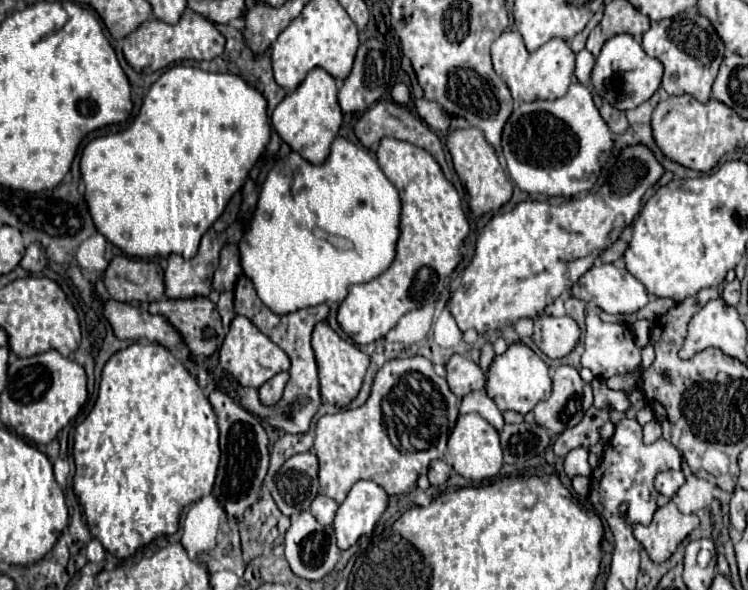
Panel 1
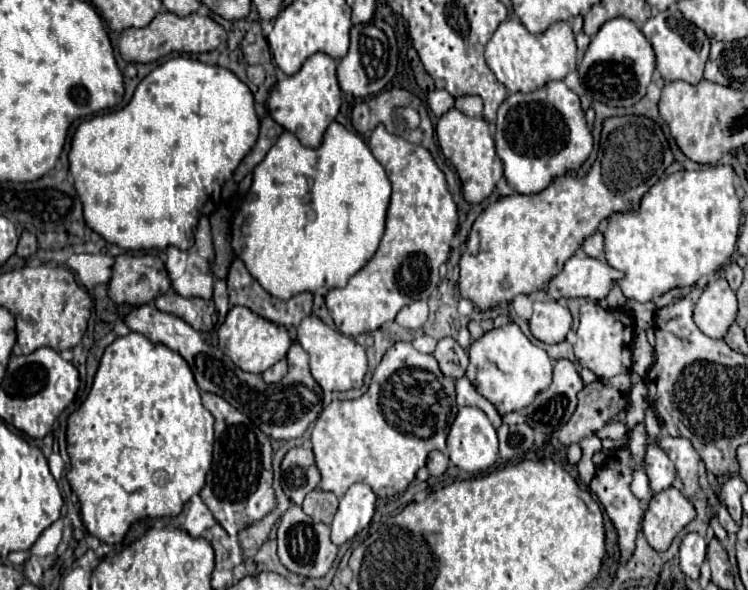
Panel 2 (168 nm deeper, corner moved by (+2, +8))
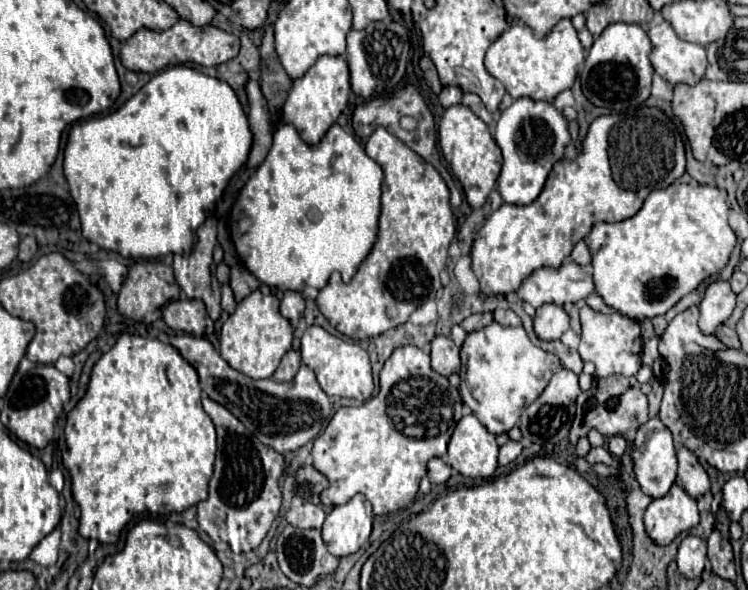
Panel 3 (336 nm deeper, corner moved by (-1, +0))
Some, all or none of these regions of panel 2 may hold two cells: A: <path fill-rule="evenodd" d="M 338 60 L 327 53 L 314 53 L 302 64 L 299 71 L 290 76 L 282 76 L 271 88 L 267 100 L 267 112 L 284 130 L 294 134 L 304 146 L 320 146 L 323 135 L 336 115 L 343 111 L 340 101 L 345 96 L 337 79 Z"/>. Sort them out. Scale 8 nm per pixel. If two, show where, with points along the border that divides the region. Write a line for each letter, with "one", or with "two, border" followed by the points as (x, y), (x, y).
A: one

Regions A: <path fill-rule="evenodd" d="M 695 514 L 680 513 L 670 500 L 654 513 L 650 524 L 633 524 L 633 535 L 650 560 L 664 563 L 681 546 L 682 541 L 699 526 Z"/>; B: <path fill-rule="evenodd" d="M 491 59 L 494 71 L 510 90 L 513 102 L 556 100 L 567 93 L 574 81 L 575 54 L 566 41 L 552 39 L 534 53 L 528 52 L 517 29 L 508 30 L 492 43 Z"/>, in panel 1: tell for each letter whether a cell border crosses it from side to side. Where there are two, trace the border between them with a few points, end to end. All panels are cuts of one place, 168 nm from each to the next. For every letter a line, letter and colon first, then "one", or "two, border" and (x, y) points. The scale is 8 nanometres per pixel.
A: one
B: one

